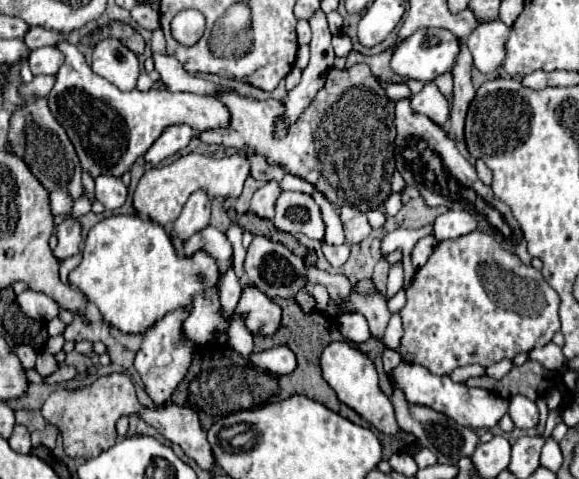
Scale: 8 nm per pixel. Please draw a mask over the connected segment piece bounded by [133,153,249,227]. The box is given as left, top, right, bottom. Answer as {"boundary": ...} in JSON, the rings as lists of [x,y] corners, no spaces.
{"boundary":[[[189,153],[189,155],[179,157],[175,163],[167,165],[167,167],[145,171],[145,175],[141,177],[137,191],[133,195],[133,205],[135,205],[139,215],[149,217],[151,221],[165,227],[167,223],[173,223],[177,219],[177,215],[181,213],[189,195],[199,191],[199,189],[205,191],[211,199],[215,199],[215,197],[223,197],[223,199],[239,197],[247,173],[249,173],[249,161],[245,155],[211,159],[207,155]]]}

